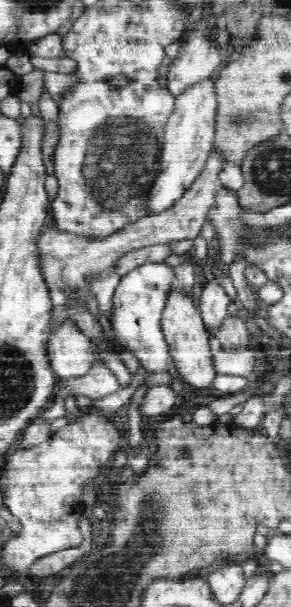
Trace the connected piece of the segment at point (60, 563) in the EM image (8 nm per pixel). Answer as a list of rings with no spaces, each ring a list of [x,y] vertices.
[[[85,517],[83,521],[85,521],[85,541],[83,541],[79,547],[69,547],[68,549],[57,551],[56,553],[45,555],[45,557],[37,559],[37,562],[34,562],[26,572],[26,576],[55,575],[62,569],[65,569],[65,567],[69,567],[81,558],[86,557],[93,545],[91,535],[93,523],[91,523],[91,519],[87,519],[87,517]]]

